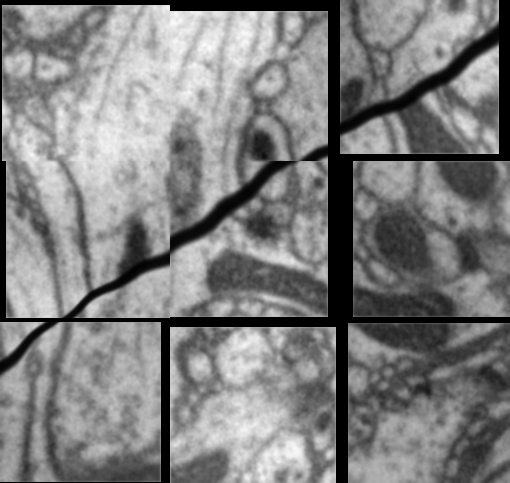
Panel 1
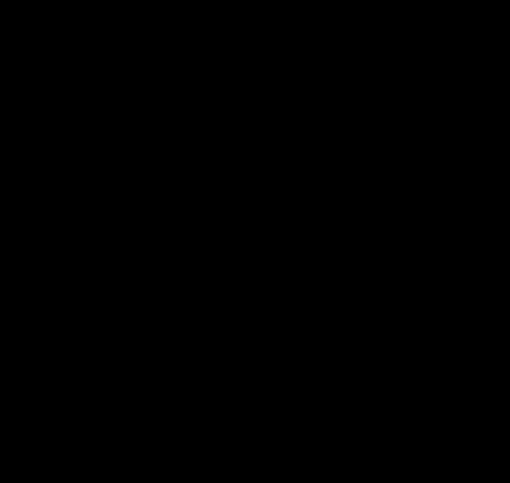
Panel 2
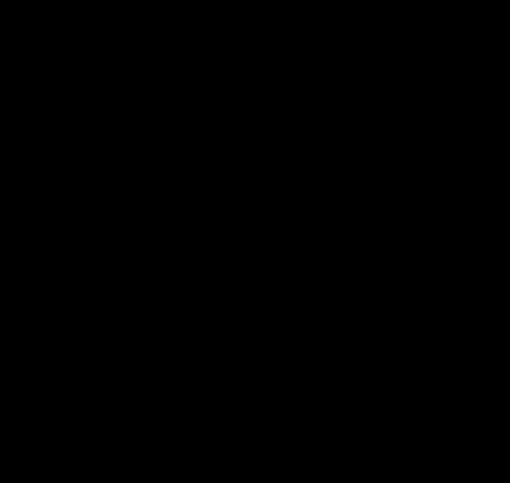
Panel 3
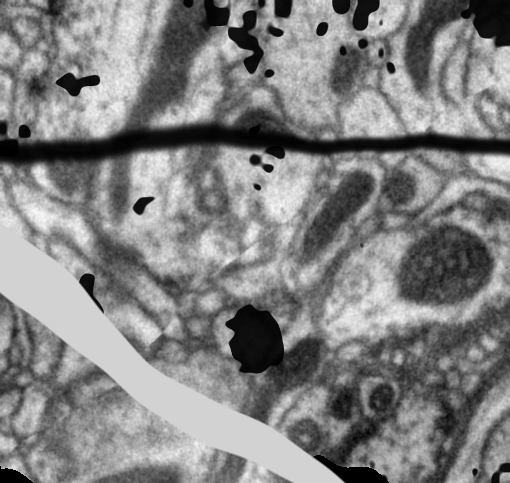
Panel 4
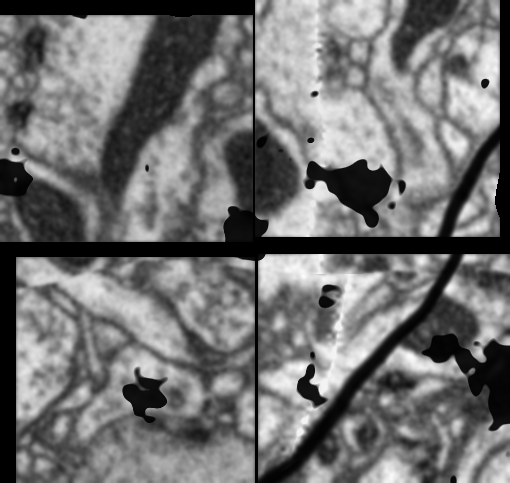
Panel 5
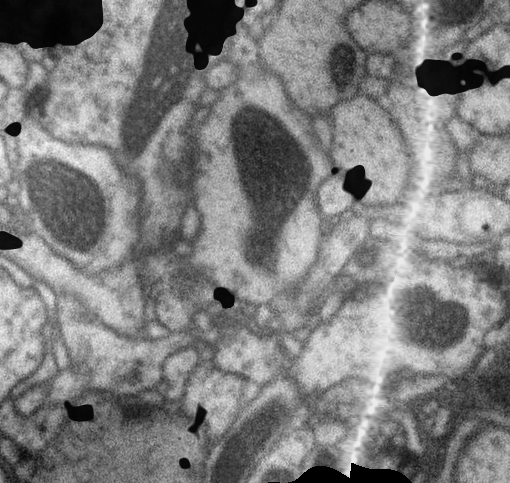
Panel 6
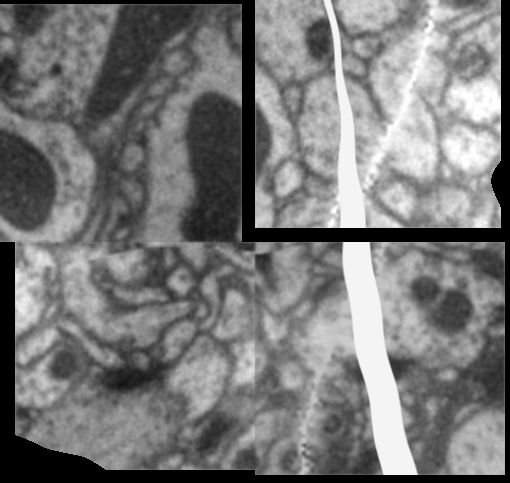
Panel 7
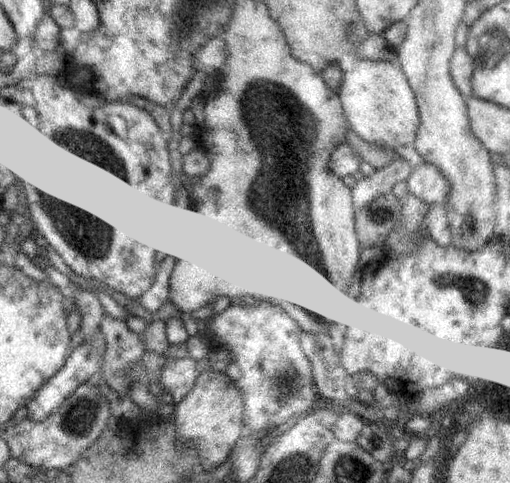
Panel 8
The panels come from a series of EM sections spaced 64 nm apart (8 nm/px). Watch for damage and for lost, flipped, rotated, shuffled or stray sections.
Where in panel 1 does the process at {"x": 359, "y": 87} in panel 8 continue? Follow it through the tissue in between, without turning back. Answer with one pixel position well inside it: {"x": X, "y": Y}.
{"x": 389, "y": 170}

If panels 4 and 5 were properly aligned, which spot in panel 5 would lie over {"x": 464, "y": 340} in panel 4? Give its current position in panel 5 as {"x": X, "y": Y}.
{"x": 451, "y": 392}

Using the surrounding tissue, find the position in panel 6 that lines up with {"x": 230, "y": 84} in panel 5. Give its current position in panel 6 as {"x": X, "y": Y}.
{"x": 238, "y": 63}

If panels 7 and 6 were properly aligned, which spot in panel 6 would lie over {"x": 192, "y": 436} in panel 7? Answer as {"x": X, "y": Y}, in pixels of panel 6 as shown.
{"x": 209, "y": 465}

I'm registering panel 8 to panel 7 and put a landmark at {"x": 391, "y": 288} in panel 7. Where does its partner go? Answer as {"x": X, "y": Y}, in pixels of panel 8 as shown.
{"x": 405, "y": 283}

